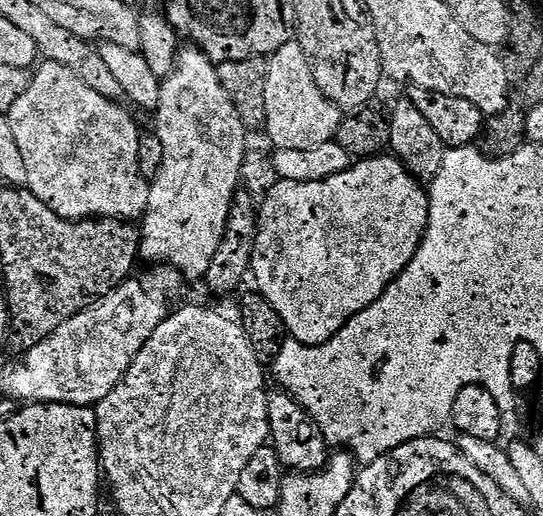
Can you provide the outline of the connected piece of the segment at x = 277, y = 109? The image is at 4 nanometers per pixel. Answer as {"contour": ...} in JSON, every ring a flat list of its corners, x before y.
{"contour":[[296,42,282,46,266,60,264,119,266,133,276,150,310,150,331,144,339,137,342,108,318,90,306,54]]}

